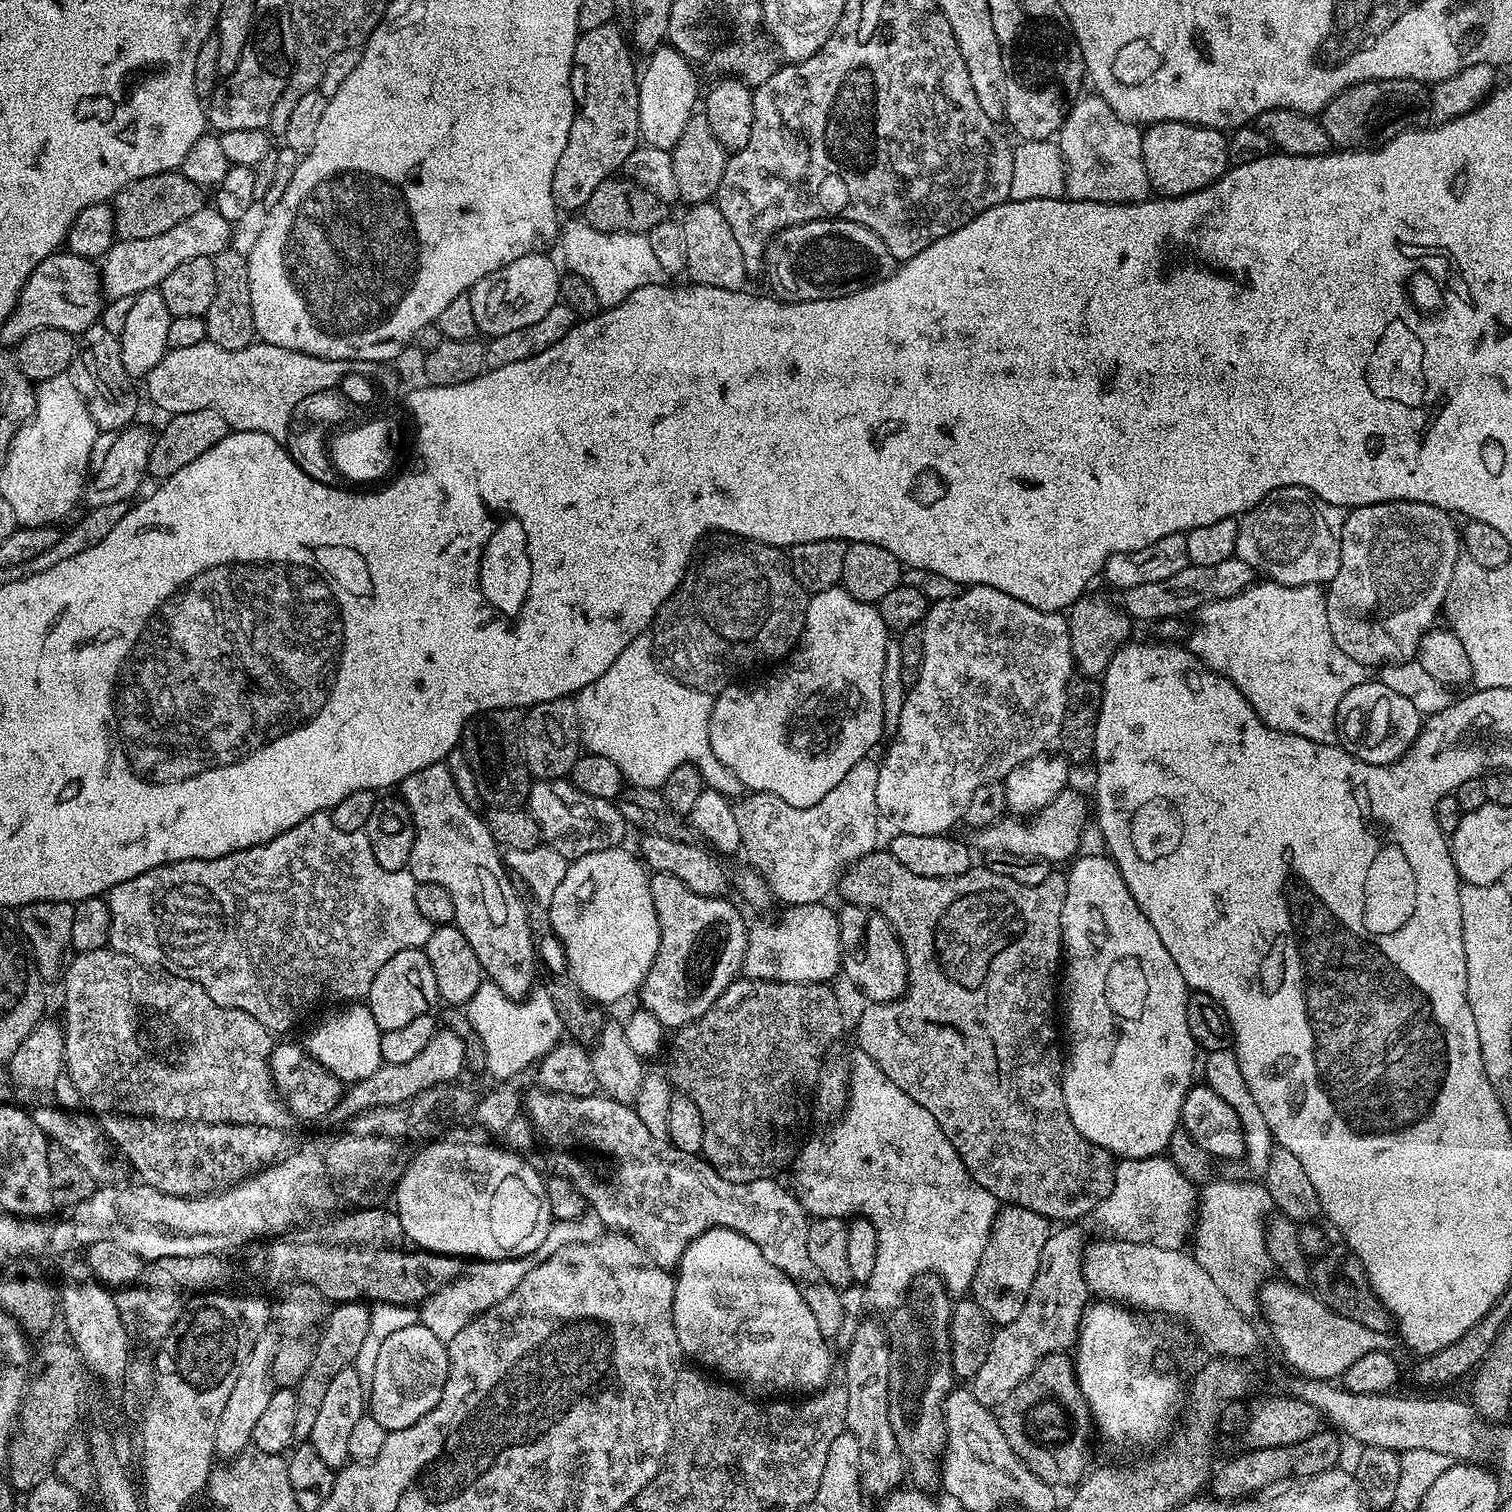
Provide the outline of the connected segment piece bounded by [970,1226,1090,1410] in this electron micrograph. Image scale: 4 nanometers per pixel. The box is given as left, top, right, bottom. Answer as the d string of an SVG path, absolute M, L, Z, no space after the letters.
M1071 1227L1061 1228L1064 1228L1061 1232L1053 1231L1046 1246L1042 1246L1042 1262L1018 1318L993 1331L986 1362L982 1362L978 1374L970 1381L974 1398L988 1409L999 1406L1044 1356L1071 1349L1080 1334L1084 1313L1090 1304L1088 1284L1080 1275L1082 1244L1068 1229Z

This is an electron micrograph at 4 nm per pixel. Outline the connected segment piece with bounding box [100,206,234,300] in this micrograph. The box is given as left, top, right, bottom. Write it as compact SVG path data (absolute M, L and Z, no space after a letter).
M205 206L178 222L166 233L157 234L152 238L134 238L133 240L117 239L116 243L102 258L100 282L102 291L108 300L117 300L127 296L135 297L139 292L153 291L170 270L182 266L182 262L190 262L190 258L213 257L223 248L233 243L233 221L222 218L215 207Z

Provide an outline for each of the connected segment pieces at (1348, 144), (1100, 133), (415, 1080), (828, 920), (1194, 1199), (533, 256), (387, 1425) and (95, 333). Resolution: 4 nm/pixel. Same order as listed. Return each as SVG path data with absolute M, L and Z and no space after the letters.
M1367 80L1342 91L1319 113L1329 141L1344 150L1380 148L1409 127L1411 120L1427 113L1430 92L1418 80Z
M1095 94L1081 95L1058 133L1064 159L1064 190L1069 200L1107 204L1133 204L1149 199L1150 185L1142 162L1142 132L1139 127L1114 114Z
M441 1027L413 1059L397 1064L381 1063L380 1068L374 1070L374 1074L370 1074L370 1078L349 1083L345 1087L344 1096L333 1110L331 1119L347 1122L358 1114L369 1112L371 1108L385 1108L391 1104L410 1101L427 1088L451 1085L456 1082L452 1080L458 1079L462 1074L465 1075L465 1062L466 1050L462 1047L462 1038L458 1038L458 1034L454 1034L450 1029Z
M824 902L791 905L776 922L749 929L741 973L750 980L829 983L842 968L839 915Z
M1171 1157L1119 1159L1110 1194L1095 1207L1092 1218L1115 1240L1182 1250L1191 1239L1198 1217L1199 1189Z
M531 252L522 258L514 258L514 262L494 270L494 274L486 274L486 278L470 289L470 306L474 306L477 333L484 335L485 332L488 338L510 334L550 314L560 298L561 275L561 269L556 269L555 262L544 252Z
M424 1324L405 1326L390 1334L386 1342L382 1342L382 1350L378 1350L378 1362L374 1366L374 1378L370 1385L370 1391L366 1396L367 1411L376 1419L378 1426L382 1426L387 1433L394 1430L406 1430L406 1426L414 1426L418 1418L422 1418L442 1398L444 1383L448 1377L448 1350L445 1341L434 1338L430 1330L426 1330Z
M97 322L82 333L82 344L72 361L72 381L74 386L78 386L78 394L82 394L97 429L104 434L115 434L129 427L136 416L136 392L132 389L134 380L126 374L126 366L122 366L120 337L110 334L110 330Z

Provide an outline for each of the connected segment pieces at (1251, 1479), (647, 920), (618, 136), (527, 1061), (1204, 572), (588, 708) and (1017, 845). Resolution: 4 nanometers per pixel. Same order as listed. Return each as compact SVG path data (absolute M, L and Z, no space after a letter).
M1322 1430L1306 1438L1306 1442L1298 1442L1294 1446L1253 1448L1241 1451L1242 1454L1237 1460L1232 1460L1229 1464L1222 1465L1221 1468L1219 1465L1218 1471L1210 1481L1211 1491L1216 1491L1213 1493L1221 1500L1242 1500L1249 1494L1259 1494L1290 1480L1305 1480L1307 1476L1317 1476L1337 1467L1341 1463L1341 1437L1335 1431L1329 1431Z
M621 846L598 850L598 854L586 854L571 861L566 878L562 878L558 890L554 890L552 903L547 905L552 930L562 942L568 959L567 975L571 976L585 997L597 1005L616 1004L631 992L633 995L658 954L660 931L658 914L654 914L654 902L650 898L650 872L635 851L627 852L626 849Z
M615 23L580 32L572 59L572 97L576 100L576 117L570 126L570 138L558 166L554 166L552 193L557 209L572 214L602 186L615 177L630 158L640 140L638 122L638 68L632 65L629 41Z
M482 982L466 1006L478 1038L482 1038L488 1055L487 1071L496 1075L497 1081L511 1080L524 1074L528 1067L535 1065L554 1045L562 1039L564 1027L550 1002L547 987L536 986L522 1000L512 1000L498 986L491 982Z
M1235 558L1226 562L1218 562L1215 566L1198 566L1197 564L1187 564L1182 570L1178 570L1178 574L1172 575L1171 578L1162 578L1162 582L1145 582L1142 586L1130 586L1123 589L1119 593L1119 607L1133 621L1152 620L1151 622L1159 622L1162 620L1170 620L1173 618L1184 618L1187 612L1191 614L1199 613L1201 608L1208 604L1218 602L1222 598L1230 598L1234 594L1238 594L1243 588L1250 588L1254 583L1254 570L1250 566L1246 566L1246 562Z
M648 632L638 634L614 666L575 697L583 747L593 756L610 758L633 788L663 789L666 778L683 764L698 766L705 789L726 795L745 788L710 750L710 714L713 697L678 682L664 671L654 655Z
M1069 786L1050 802L1041 812L1027 818L1005 818L997 824L977 828L971 833L970 844L977 853L1009 852L1022 854L1026 858L1046 858L1053 865L1071 861L1080 852L1080 839L1090 824L1090 804L1080 792Z

